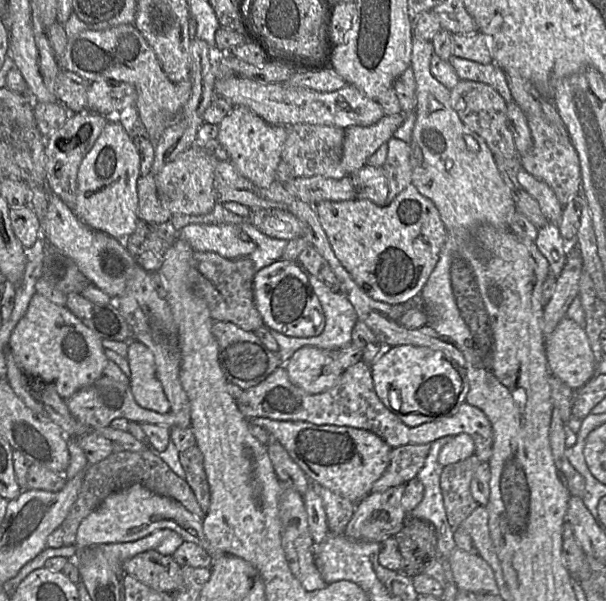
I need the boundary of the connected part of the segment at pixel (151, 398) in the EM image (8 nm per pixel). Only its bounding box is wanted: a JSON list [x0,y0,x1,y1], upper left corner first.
[126,342,170,414]

